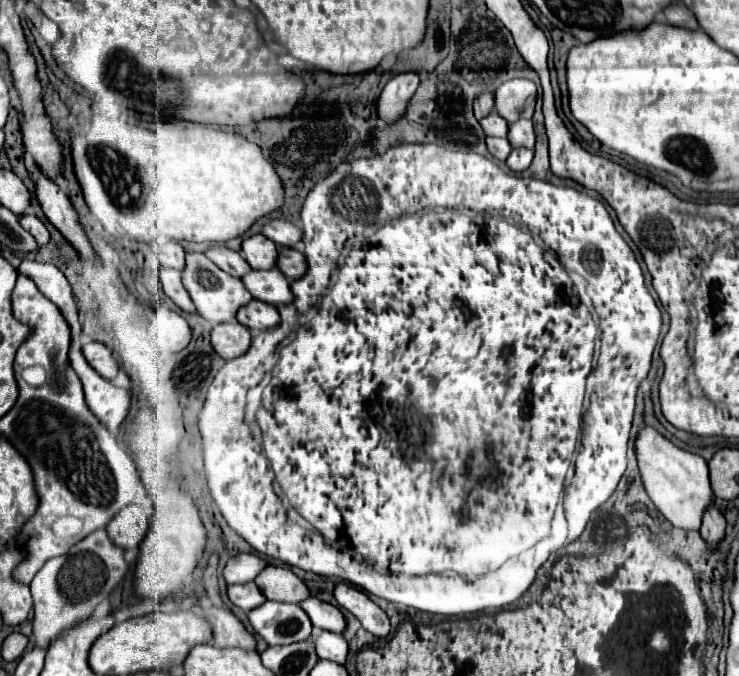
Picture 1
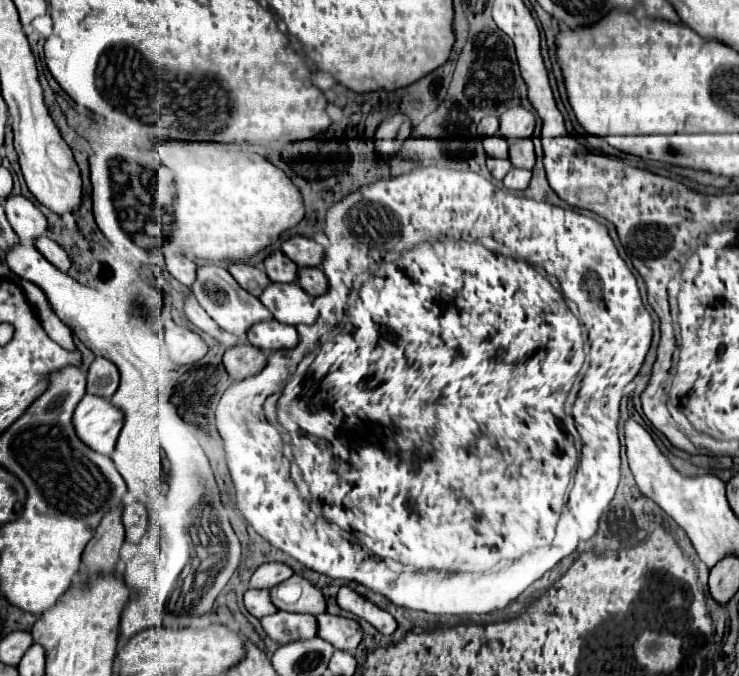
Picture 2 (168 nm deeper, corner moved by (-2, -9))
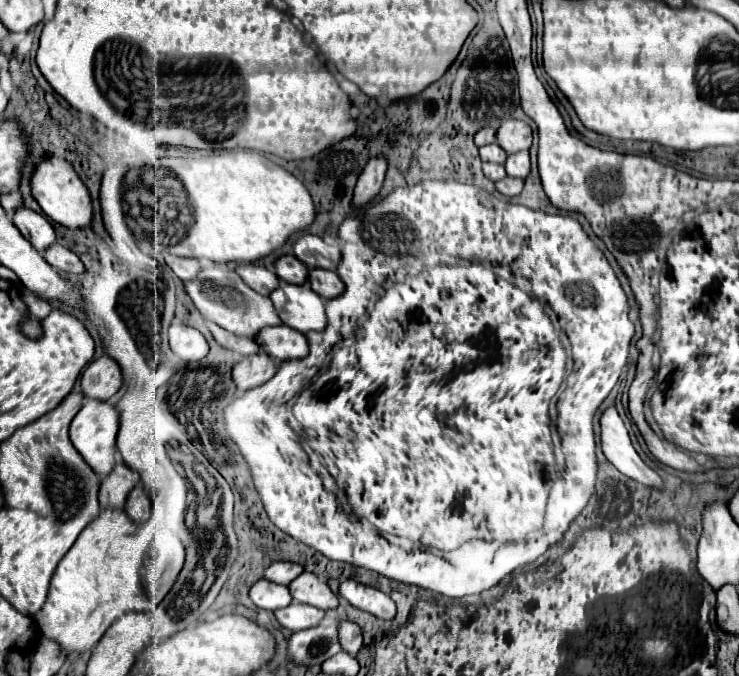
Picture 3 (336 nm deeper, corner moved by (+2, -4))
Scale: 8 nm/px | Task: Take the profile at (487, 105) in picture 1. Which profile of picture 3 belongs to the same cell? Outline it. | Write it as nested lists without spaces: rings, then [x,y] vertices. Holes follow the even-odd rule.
[[[482,128],[482,130],[478,130],[478,134],[474,138],[478,148],[484,146],[484,144],[492,144],[494,140],[496,140],[496,130],[494,128]]]

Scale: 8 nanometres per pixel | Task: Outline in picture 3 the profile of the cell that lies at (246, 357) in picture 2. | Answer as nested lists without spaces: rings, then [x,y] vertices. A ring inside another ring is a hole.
[[[262,352],[256,356],[242,358],[232,370],[232,380],[236,382],[238,392],[244,394],[244,390],[252,390],[268,382],[276,374],[276,370],[278,370],[276,362],[266,352]]]

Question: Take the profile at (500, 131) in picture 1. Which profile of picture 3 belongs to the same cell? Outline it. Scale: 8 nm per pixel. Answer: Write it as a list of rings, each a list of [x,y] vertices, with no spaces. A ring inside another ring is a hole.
[[[488,144],[488,146],[482,146],[480,148],[480,158],[484,162],[496,162],[496,164],[504,164],[508,154],[498,146],[498,144]]]

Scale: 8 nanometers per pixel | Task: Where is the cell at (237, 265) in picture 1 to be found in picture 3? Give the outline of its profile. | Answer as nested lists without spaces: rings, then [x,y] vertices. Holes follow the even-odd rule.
[[[240,264],[236,268],[236,272],[252,290],[256,290],[258,294],[264,294],[264,296],[270,296],[270,292],[280,286],[280,278],[274,272],[266,270],[264,266],[258,266],[258,264]]]

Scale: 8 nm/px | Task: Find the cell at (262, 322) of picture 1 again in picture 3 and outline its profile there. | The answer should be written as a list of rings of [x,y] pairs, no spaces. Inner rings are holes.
[[[274,326],[274,328],[264,328],[258,336],[256,342],[262,346],[262,350],[278,358],[278,362],[286,360],[296,360],[296,358],[306,358],[308,356],[308,340],[304,334],[290,330],[290,326]]]

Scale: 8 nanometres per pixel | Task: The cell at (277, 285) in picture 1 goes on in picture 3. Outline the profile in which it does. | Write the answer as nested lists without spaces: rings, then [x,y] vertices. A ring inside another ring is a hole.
[[[280,282],[280,288],[272,292],[274,308],[280,316],[280,320],[302,332],[308,334],[310,330],[324,330],[326,326],[326,312],[324,312],[324,300],[308,286],[294,286]]]

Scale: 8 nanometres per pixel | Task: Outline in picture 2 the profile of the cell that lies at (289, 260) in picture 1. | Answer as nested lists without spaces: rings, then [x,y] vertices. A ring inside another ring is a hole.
[[[302,267],[302,269],[298,269],[296,283],[312,297],[318,297],[318,295],[326,293],[326,289],[328,289],[326,275],[320,267]]]

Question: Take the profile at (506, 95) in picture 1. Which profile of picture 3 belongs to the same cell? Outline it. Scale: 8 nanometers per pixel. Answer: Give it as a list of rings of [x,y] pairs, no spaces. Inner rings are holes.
[[[520,120],[504,122],[496,132],[496,142],[502,146],[506,154],[516,154],[520,150],[530,150],[532,146],[532,130],[528,124]]]

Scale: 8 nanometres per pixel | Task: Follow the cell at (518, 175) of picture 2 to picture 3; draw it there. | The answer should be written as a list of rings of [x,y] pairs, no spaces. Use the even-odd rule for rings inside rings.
[[[510,176],[496,182],[496,190],[504,196],[518,196],[522,192],[522,186],[524,186],[524,182],[520,178],[510,178]]]

